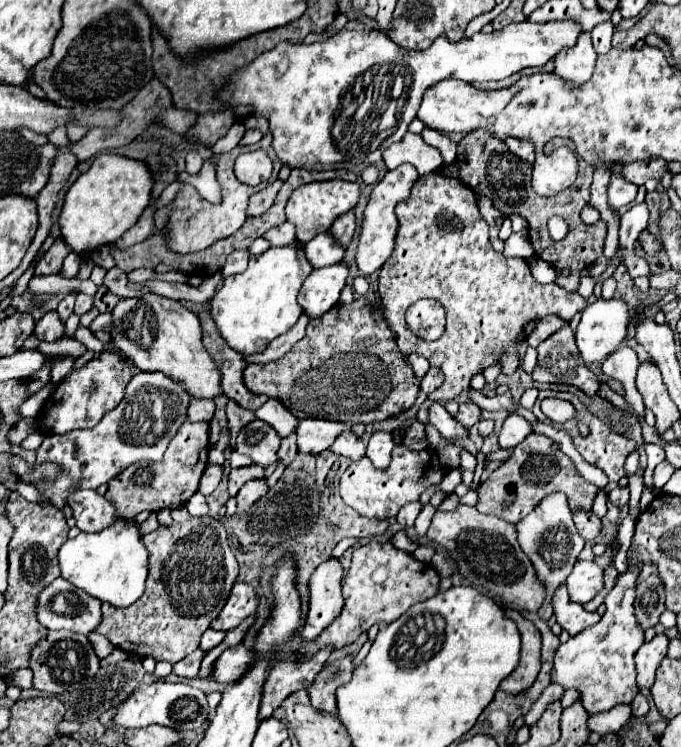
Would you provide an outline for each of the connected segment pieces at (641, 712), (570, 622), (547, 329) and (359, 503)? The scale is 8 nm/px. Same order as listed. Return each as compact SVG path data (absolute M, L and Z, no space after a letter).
M641 693L637 694L637 696L633 698L633 702L631 702L631 708L633 708L633 716L635 716L635 718L645 716L649 711L647 698L645 698Z
M563 585L555 598L553 598L553 608L555 608L555 616L557 616L557 622L561 624L563 630L567 630L571 636L579 634L581 630L593 626L599 622L599 614L597 612L587 612L581 604L571 604L567 589Z
M557 316L541 318L539 324L537 324L537 328L525 338L525 342L535 348L535 346L539 346L539 342L543 342L545 338L549 338L553 332L557 332L557 330L563 328L563 326L565 326L565 322L563 322L561 318L557 318Z
M401 444L401 446L395 446L393 460L387 466L387 470L375 468L367 458L363 458L361 462L353 462L339 480L339 494L343 502L355 508L361 516L385 520L385 518L395 518L397 510L407 502L419 500L421 492L433 484L439 484L443 476L445 476L445 470L441 468L437 454L431 452L429 464L425 464L425 450L413 452Z

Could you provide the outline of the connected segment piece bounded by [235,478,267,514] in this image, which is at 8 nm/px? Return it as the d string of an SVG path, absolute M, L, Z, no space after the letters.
M265 478L247 482L247 484L239 490L239 494L235 496L235 500L237 500L237 514L243 514L245 510L249 510L249 506L253 506L253 502L257 502L259 498L263 498L265 494L267 494Z

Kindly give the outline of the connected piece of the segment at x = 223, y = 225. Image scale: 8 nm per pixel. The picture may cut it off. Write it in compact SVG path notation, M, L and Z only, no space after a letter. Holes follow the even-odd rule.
M269 131L263 138L251 148L245 148L245 146L237 146L235 150L227 152L227 154L219 154L219 156L213 156L213 160L217 162L217 182L221 184L221 190L223 190L223 202L219 206L203 200L201 196L197 196L197 190L189 184L183 184L171 204L171 212L167 216L167 222L165 222L165 232L167 232L167 248L171 252L177 252L177 254L191 254L191 252L199 252L199 250L205 250L207 246L211 246L213 242L217 240L223 240L223 238L229 238L233 236L241 226L243 222L247 220L245 216L245 208L247 208L247 202L249 198L263 190L267 185L272 184L278 179L279 171L282 168L282 163L277 157L272 147L272 134ZM262 149L267 154L273 163L273 172L270 178L251 188L251 186L245 186L241 182L237 182L235 174L233 174L233 162L235 158L241 154L241 152L247 152L247 150Z

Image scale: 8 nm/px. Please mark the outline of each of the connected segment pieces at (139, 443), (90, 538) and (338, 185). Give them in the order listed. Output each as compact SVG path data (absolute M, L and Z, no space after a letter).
M161 372L135 374L125 388L121 404L109 414L105 414L105 418L97 426L85 430L71 430L63 436L45 436L41 448L37 450L35 464L53 462L59 466L59 474L51 486L35 484L39 496L49 500L51 506L63 510L71 490L75 488L97 490L101 484L107 484L111 478L121 474L121 470L139 460L159 462L173 434L177 434L179 426L187 420L187 406L189 394L181 388L179 382L173 382Z
M117 522L107 530L95 534L81 532L79 536L67 540L59 550L59 568L67 582L79 590L85 590L89 596L117 608L127 608L143 596L147 576L147 550L141 542L137 526Z
M327 180L327 182L311 182L303 184L297 190L293 190L289 202L287 202L287 220L295 224L297 228L297 240L301 244L309 242L321 232L327 232L335 218L341 214L353 210L359 202L359 184L357 182L345 182L345 180Z

